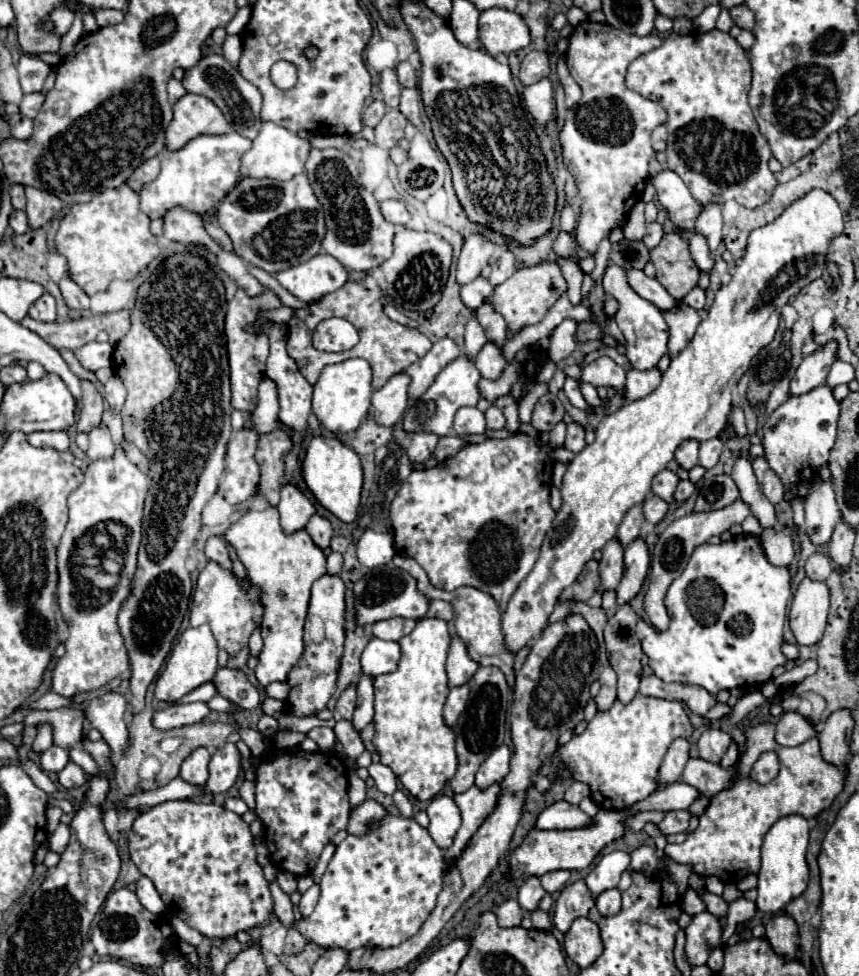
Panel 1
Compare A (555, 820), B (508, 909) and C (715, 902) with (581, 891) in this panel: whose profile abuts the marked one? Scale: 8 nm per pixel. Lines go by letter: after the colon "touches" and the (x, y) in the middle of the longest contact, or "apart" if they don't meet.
A: apart
B: apart
C: apart

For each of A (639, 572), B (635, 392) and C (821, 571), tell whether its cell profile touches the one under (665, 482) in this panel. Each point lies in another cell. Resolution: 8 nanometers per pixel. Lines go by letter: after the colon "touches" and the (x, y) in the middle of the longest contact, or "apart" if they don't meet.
A: apart
B: apart
C: apart

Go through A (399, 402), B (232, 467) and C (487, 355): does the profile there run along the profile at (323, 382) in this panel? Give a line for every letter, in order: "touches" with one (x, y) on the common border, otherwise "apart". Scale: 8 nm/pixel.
A: touches (370, 401)
B: apart
C: apart

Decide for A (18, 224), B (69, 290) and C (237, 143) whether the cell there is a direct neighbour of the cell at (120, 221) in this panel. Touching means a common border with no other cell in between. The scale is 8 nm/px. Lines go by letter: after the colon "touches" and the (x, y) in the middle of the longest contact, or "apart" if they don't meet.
A: apart
B: touches (78, 284)
C: touches (141, 208)

